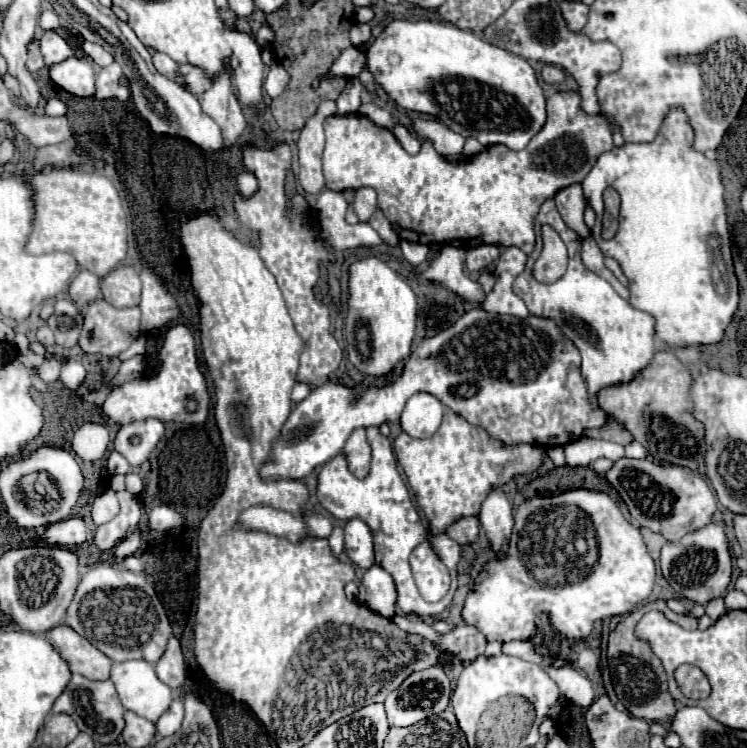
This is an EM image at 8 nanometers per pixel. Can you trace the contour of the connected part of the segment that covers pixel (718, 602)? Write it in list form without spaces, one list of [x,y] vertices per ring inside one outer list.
[[[715,598],[707,604],[707,614],[711,616],[711,620],[719,620],[725,612],[727,612],[727,608],[723,604],[723,598]]]

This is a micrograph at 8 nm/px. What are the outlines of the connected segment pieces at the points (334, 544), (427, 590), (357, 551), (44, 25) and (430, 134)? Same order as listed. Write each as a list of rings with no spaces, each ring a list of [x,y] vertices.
[[[335,526],[333,528],[333,534],[329,538],[329,546],[331,546],[335,556],[339,556],[343,552],[343,526]]]
[[[427,540],[411,552],[411,570],[415,584],[427,602],[439,602],[443,594],[447,594],[449,570],[443,566]]]
[[[353,518],[345,524],[345,552],[351,562],[361,568],[371,568],[375,564],[371,530],[359,518]]]
[[[43,10],[39,16],[39,26],[41,26],[41,30],[57,30],[59,16],[55,14],[55,10]]]
[[[413,120],[413,128],[421,138],[431,140],[435,150],[441,152],[443,156],[453,156],[463,152],[465,138],[437,120]]]

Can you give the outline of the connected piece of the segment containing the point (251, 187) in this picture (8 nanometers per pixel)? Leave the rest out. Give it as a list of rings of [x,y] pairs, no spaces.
[[[239,170],[239,174],[235,176],[235,190],[241,196],[249,198],[249,196],[253,196],[257,192],[257,188],[259,188],[257,186],[257,178],[251,172],[247,172],[247,170]]]

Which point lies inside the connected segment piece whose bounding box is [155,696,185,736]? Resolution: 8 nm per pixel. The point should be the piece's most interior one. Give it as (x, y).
(170, 722)

